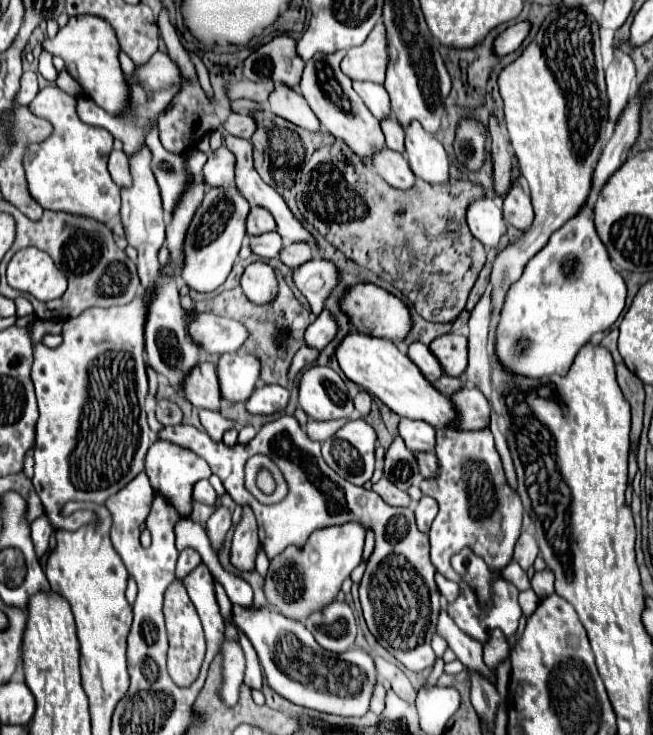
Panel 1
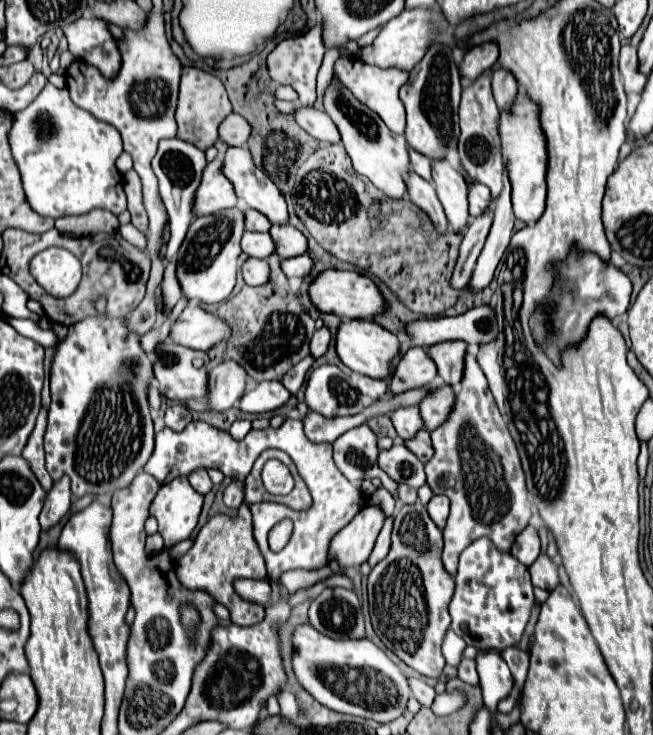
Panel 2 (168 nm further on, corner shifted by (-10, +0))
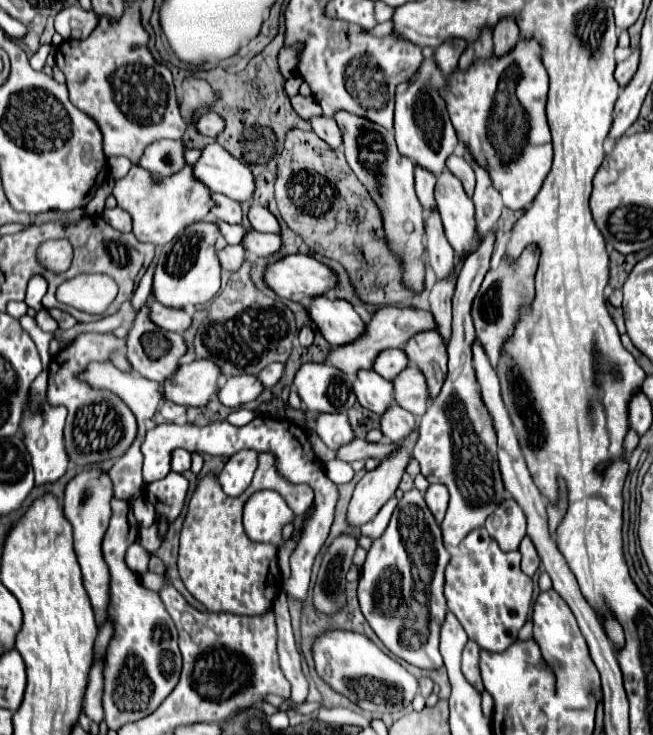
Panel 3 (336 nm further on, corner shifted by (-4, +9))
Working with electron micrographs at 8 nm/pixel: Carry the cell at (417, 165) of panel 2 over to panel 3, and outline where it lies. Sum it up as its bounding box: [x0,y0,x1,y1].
[414,165,436,209]

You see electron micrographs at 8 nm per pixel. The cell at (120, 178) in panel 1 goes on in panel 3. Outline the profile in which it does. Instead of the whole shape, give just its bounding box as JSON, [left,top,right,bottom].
[112,165,212,245]

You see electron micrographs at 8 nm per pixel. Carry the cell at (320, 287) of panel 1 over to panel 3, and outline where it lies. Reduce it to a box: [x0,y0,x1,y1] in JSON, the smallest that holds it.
[244,231,282,257]

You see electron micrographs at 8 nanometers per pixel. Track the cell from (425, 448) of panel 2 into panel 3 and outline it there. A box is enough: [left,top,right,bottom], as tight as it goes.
[382,405,418,443]

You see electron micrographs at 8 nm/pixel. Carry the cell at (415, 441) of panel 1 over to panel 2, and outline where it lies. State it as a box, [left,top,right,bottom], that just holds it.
[388,406,426,440]

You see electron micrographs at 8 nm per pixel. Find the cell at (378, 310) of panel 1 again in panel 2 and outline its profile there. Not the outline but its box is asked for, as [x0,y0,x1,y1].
[308,268,384,320]

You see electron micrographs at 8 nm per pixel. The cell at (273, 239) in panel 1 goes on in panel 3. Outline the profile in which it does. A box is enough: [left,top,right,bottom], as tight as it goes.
[220,221,246,245]

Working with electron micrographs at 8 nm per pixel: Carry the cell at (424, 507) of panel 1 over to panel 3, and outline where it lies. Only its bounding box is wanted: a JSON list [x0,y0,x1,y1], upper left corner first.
[424,485,448,523]

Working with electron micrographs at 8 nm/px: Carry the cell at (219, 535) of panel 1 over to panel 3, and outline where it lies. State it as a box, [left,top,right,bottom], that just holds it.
[218,451,258,497]

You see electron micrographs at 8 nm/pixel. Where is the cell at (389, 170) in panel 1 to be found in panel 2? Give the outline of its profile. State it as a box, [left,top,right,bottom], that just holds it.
[408,172,448,232]

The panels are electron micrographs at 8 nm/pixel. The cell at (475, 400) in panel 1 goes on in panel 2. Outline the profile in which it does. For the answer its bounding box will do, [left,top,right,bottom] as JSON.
[418,384,454,430]

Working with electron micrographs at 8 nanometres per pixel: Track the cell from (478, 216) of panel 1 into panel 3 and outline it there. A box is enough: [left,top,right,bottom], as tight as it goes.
[446,155,476,197]

